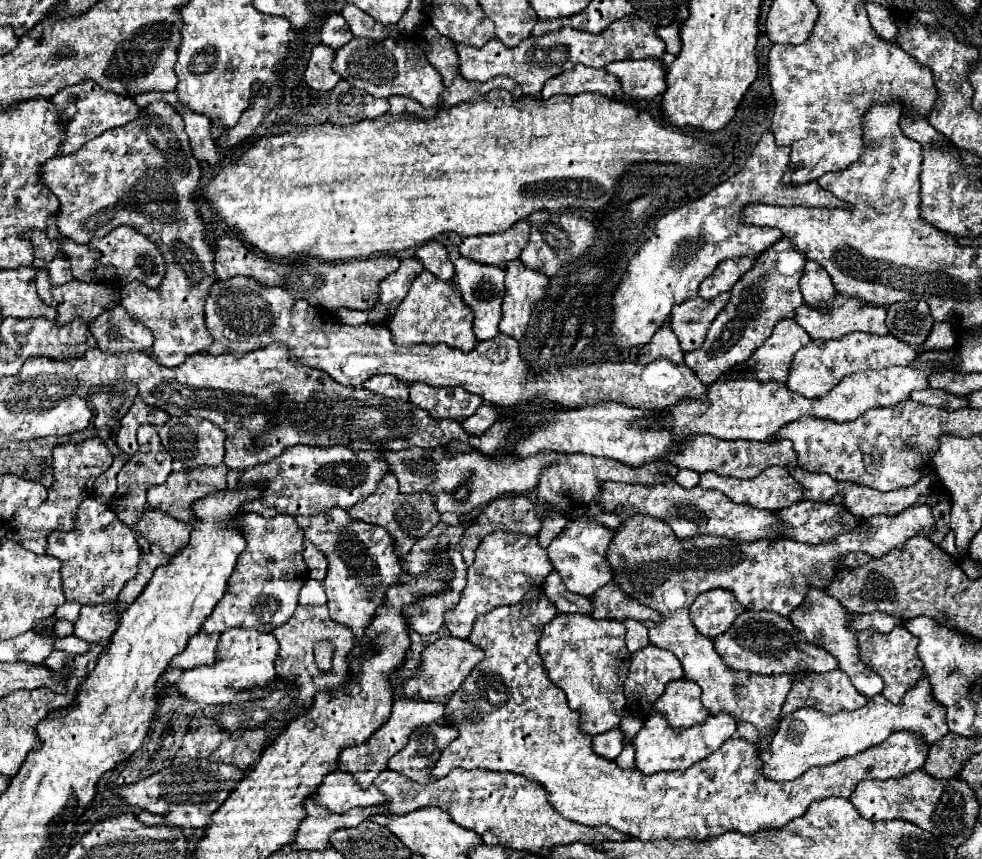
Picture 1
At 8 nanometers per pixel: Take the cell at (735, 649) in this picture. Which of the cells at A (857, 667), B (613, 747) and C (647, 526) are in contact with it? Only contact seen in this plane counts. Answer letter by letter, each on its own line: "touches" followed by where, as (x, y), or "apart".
A: touches (813, 644)
B: apart
C: touches (745, 670)

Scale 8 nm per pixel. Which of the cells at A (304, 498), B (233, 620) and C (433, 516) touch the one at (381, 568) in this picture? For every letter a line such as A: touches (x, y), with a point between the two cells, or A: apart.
A: touches (321, 510)
B: touches (299, 527)
C: touches (381, 527)

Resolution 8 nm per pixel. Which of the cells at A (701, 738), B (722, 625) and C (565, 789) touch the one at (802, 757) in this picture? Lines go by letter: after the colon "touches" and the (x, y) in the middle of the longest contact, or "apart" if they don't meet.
A: apart
B: apart
C: touches (839, 759)

